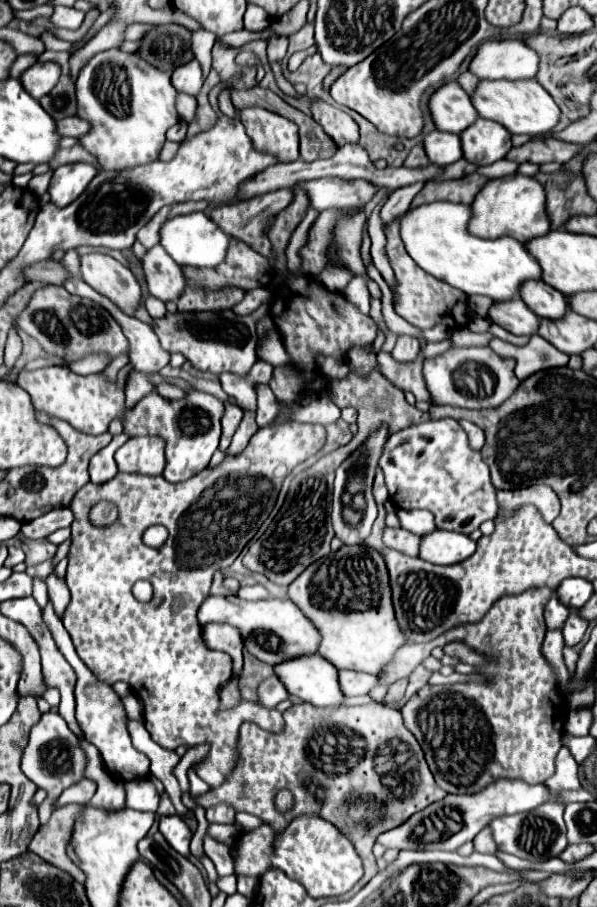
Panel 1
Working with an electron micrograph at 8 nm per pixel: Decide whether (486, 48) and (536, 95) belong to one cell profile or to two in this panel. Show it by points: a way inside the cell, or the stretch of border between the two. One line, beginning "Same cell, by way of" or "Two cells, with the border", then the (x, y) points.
Two cells, with the border (480, 81), (493, 81), (502, 79), (517, 81), (536, 79)

